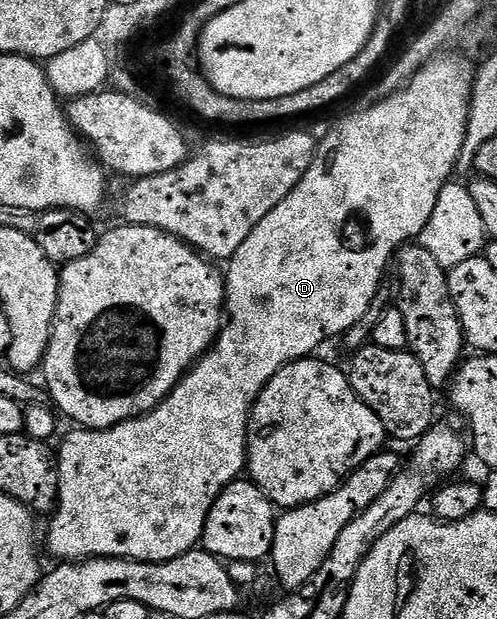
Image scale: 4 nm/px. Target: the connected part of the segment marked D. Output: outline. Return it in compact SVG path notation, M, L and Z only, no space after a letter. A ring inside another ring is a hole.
M432 61L419 70L411 80L408 81L405 87L400 87L399 90L387 96L386 99L380 99L372 102L372 107L367 107L364 111L355 111L348 119L343 119L331 132L328 133L324 139L318 140L315 148L315 156L313 161L309 165L307 172L301 177L301 181L296 185L289 194L285 197L285 201L281 201L281 205L277 205L263 218L260 223L255 226L253 233L249 233L249 237L245 237L245 241L241 241L241 245L237 249L237 253L233 253L231 258L226 260L225 263L225 315L226 323L220 326L219 334L214 340L213 346L206 353L199 356L195 360L193 366L180 378L179 382L175 384L171 392L168 393L159 404L152 408L151 411L147 411L143 415L137 415L134 419L126 419L124 423L117 423L112 427L106 427L100 431L88 431L86 429L71 429L67 436L63 439L63 444L60 445L59 451L57 447L57 499L59 495L59 512L51 519L51 524L47 527L47 547L56 555L56 560L59 561L78 561L80 559L135 559L138 563L164 563L169 561L173 557L181 557L186 551L196 550L197 544L203 538L203 526L207 520L207 514L211 511L211 507L215 504L215 498L219 496L219 492L223 488L228 487L231 483L234 483L236 479L240 478L244 474L247 466L247 417L251 414L251 406L255 404L255 398L259 396L259 390L270 381L274 375L286 365L286 363L292 363L298 359L308 358L319 346L322 345L326 339L331 339L334 335L343 335L350 327L355 327L363 318L368 318L371 310L371 303L375 299L375 295L381 291L381 285L379 282L383 279L383 270L387 267L387 262L392 262L393 256L398 252L399 248L405 243L412 242L416 237L419 237L426 227L428 219L434 209L436 200L438 199L439 193L443 187L452 178L452 171L455 165L455 161L460 157L463 152L463 141L467 131L467 114L469 113L469 105L471 104L471 85L475 81L476 68L470 67L469 64L461 61L459 63L439 63L440 61Z

